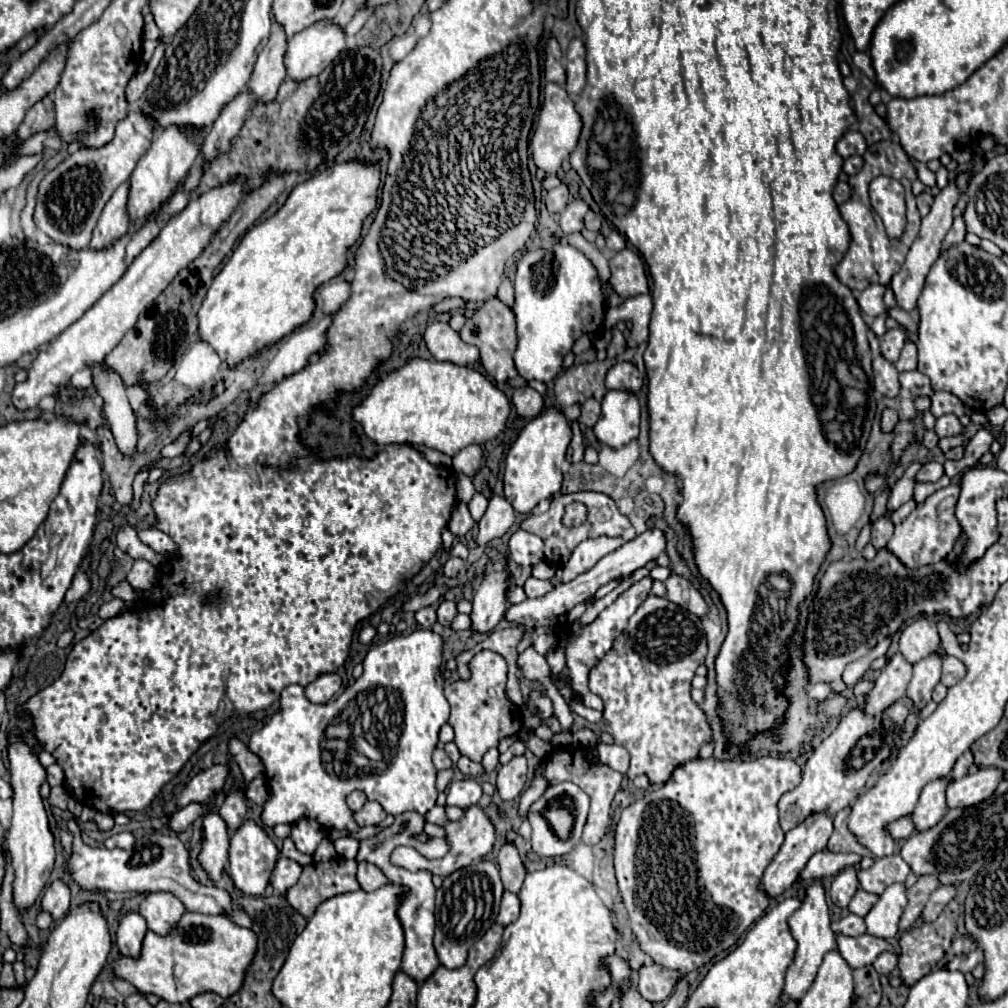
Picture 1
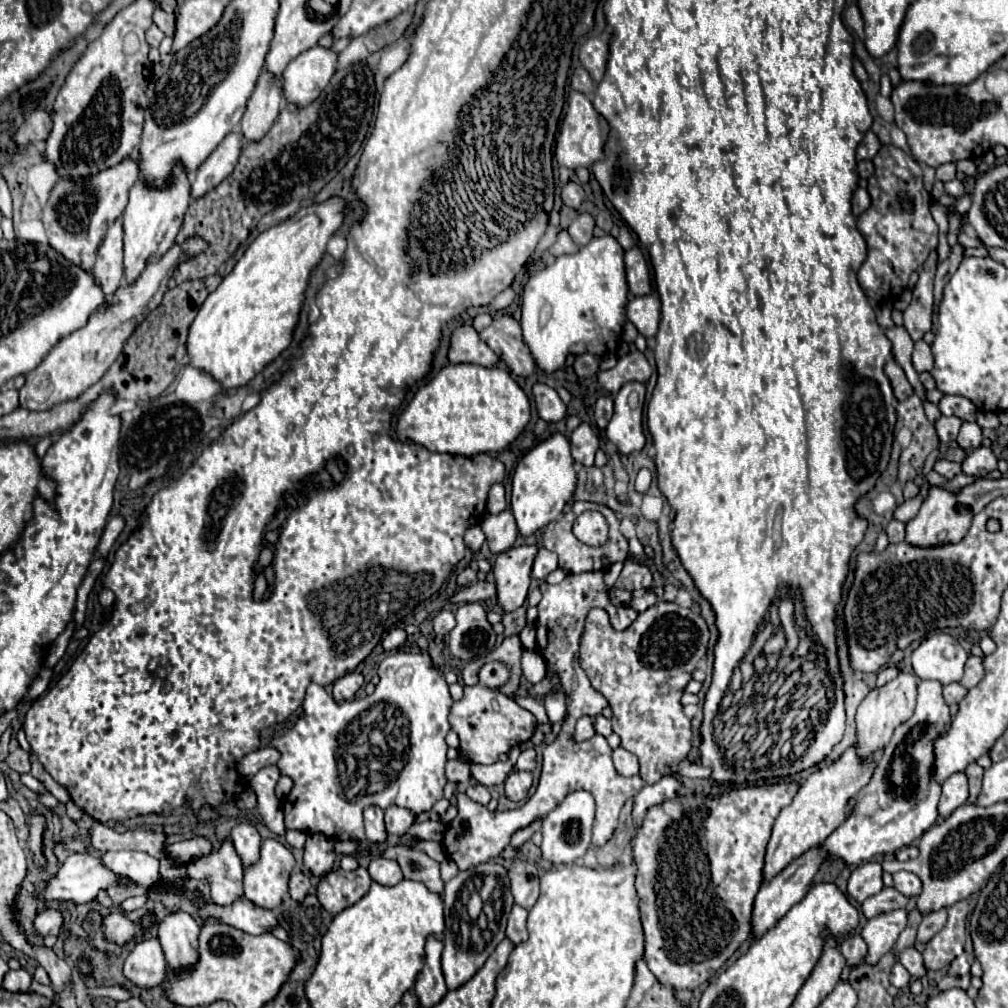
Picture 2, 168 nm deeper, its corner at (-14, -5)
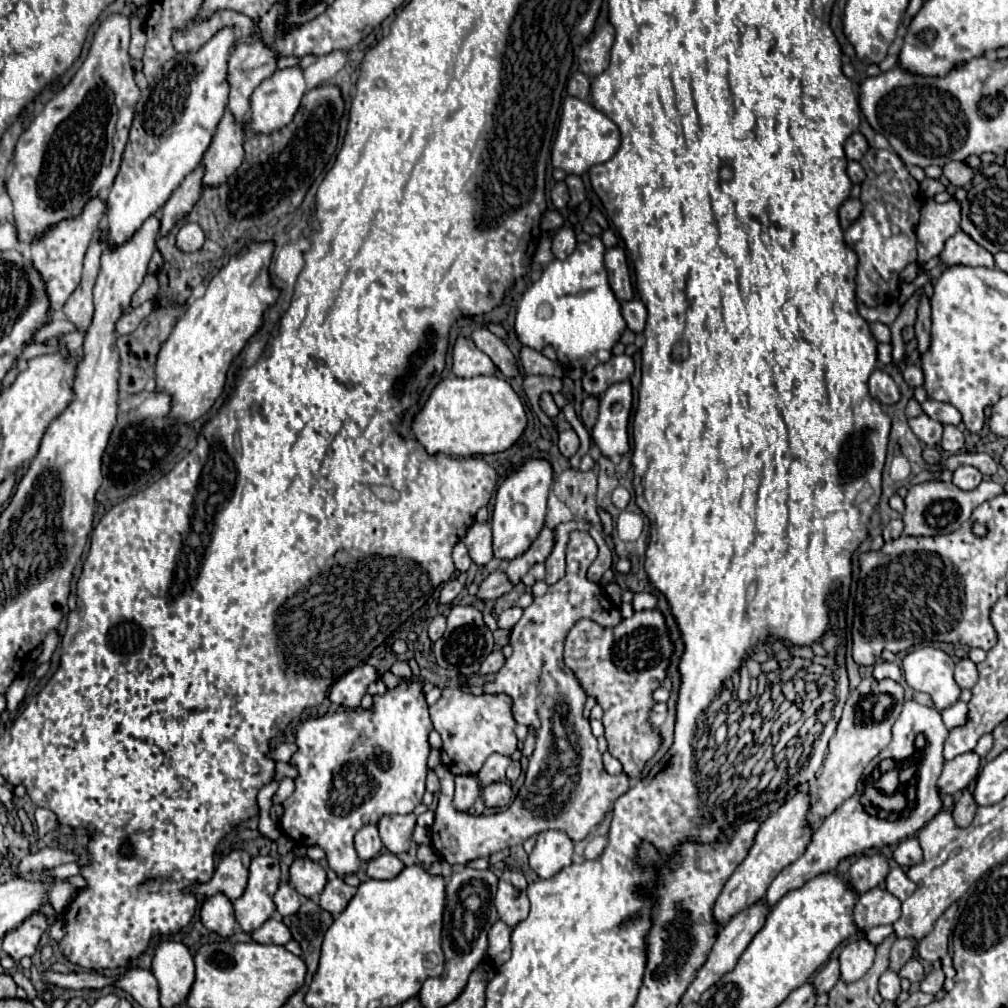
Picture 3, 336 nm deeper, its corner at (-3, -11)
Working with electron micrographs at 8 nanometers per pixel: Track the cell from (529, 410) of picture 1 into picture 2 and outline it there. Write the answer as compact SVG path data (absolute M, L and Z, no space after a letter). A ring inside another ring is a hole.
M537 383L533 387L533 395L535 395L535 405L537 405L541 419L561 421L565 417L565 403L561 401L561 397L557 395L557 391L553 387Z

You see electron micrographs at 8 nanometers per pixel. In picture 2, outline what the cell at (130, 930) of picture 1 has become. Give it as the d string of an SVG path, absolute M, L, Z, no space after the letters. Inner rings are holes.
M145 939L135 945L135 949L125 959L123 975L137 987L157 987L165 981L165 959L159 939Z

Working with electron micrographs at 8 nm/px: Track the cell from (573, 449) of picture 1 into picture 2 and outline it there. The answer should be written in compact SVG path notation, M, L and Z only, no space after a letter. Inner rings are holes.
M581 423L571 433L571 453L573 453L575 463L587 465L587 467L593 465L597 449L599 449L599 439L597 439L595 431L587 423Z

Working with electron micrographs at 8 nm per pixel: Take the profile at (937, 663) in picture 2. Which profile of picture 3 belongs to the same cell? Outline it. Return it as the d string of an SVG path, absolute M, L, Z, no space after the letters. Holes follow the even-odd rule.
M920 647L910 651L902 663L904 679L914 691L930 693L938 711L950 707L960 697L954 681L954 661L938 647Z

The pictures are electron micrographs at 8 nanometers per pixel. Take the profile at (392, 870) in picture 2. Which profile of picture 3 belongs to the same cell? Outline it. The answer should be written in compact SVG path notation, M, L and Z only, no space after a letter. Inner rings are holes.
M384 853L368 861L366 875L370 879L394 879L402 869L404 869L404 863L396 855Z

